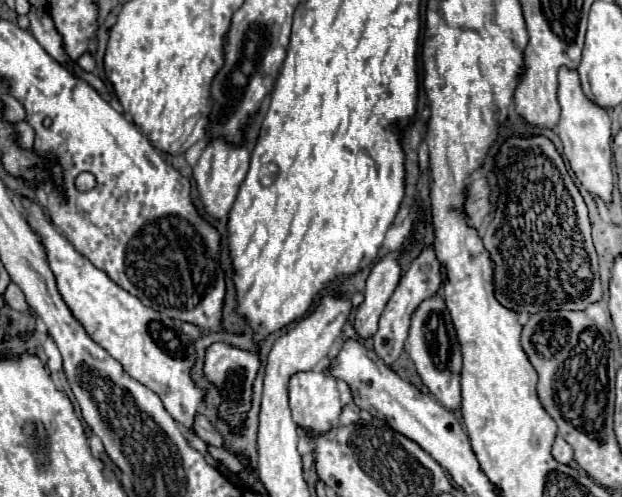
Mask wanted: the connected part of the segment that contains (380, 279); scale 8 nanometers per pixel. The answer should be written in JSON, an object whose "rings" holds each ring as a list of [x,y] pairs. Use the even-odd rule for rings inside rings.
{"rings":[[[392,253],[380,259],[368,281],[366,281],[366,291],[364,291],[364,303],[356,311],[354,319],[354,329],[360,339],[370,339],[378,331],[378,319],[394,293],[396,285],[400,281],[400,255]]]}

